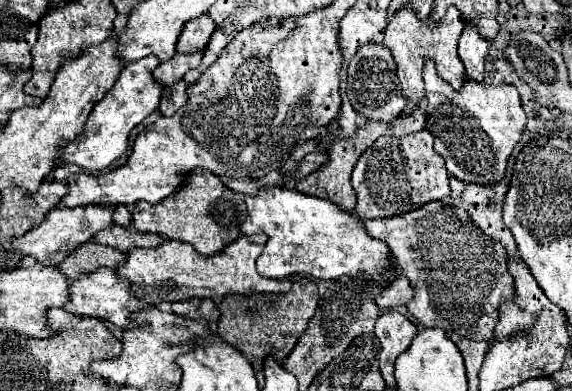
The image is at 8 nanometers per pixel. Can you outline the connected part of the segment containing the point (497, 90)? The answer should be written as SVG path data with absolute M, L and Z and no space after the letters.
M431 58L423 66L427 96L427 130L435 136L435 152L443 156L447 172L463 182L495 184L503 178L507 158L525 132L525 112L519 92L511 84L489 86L465 76L459 90L445 82Z

